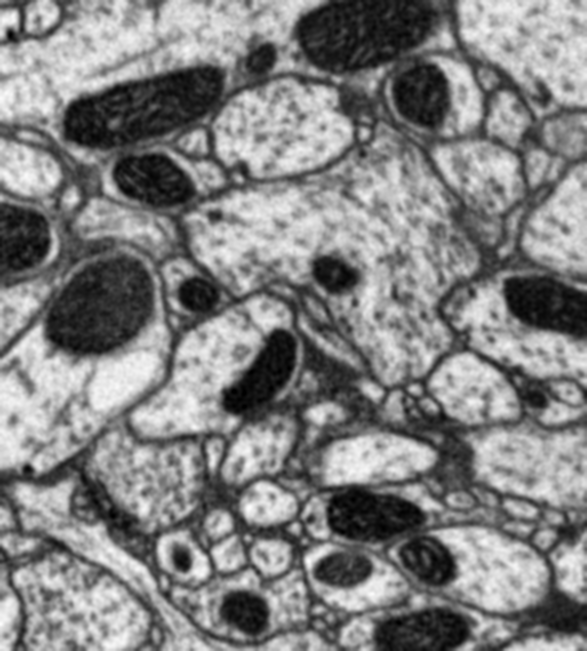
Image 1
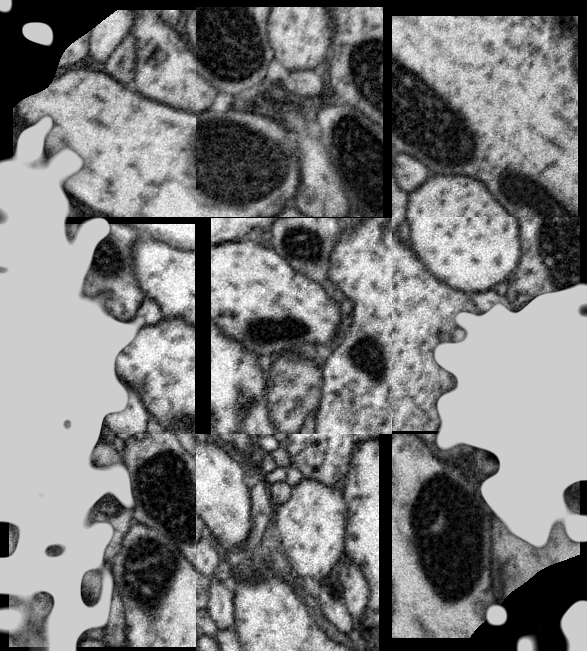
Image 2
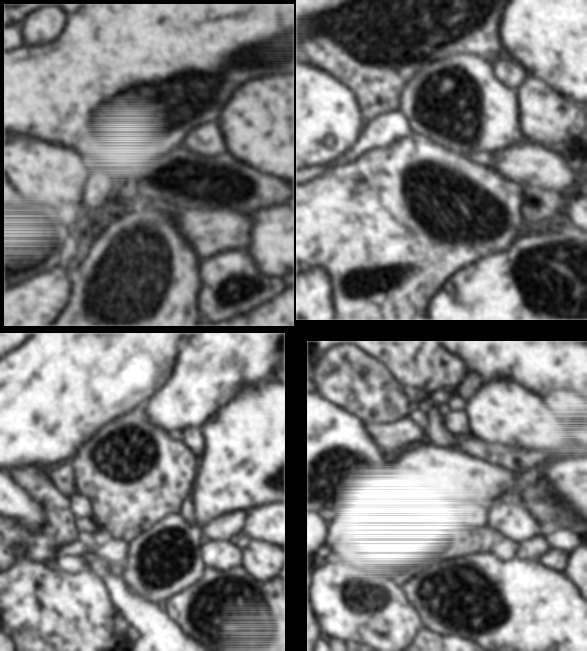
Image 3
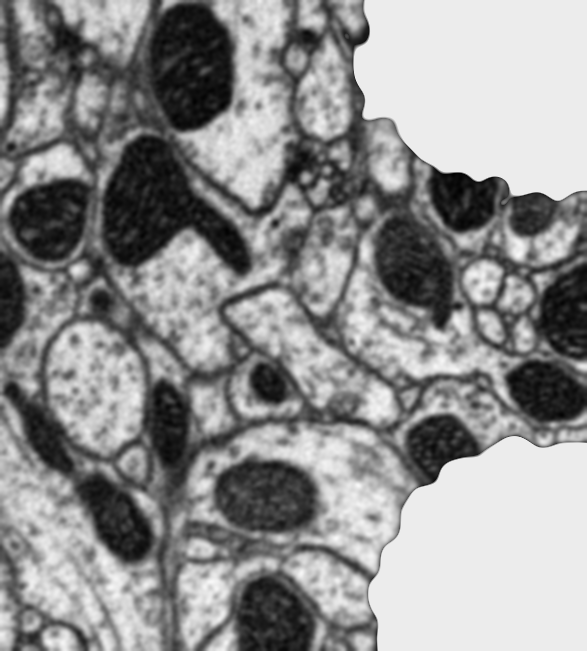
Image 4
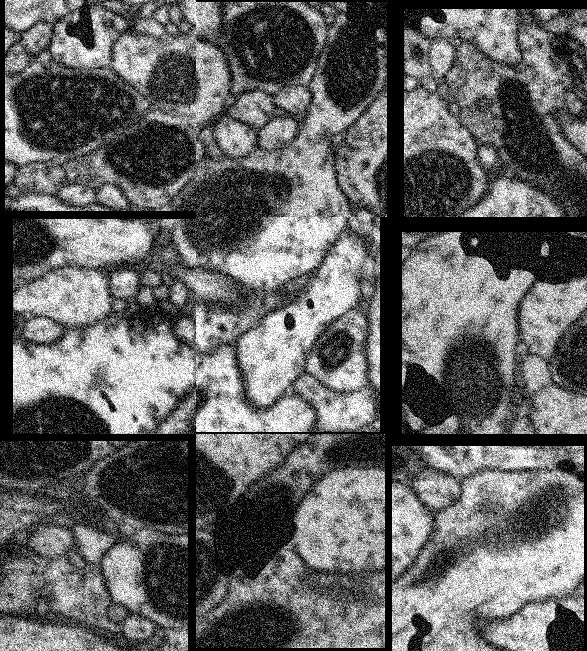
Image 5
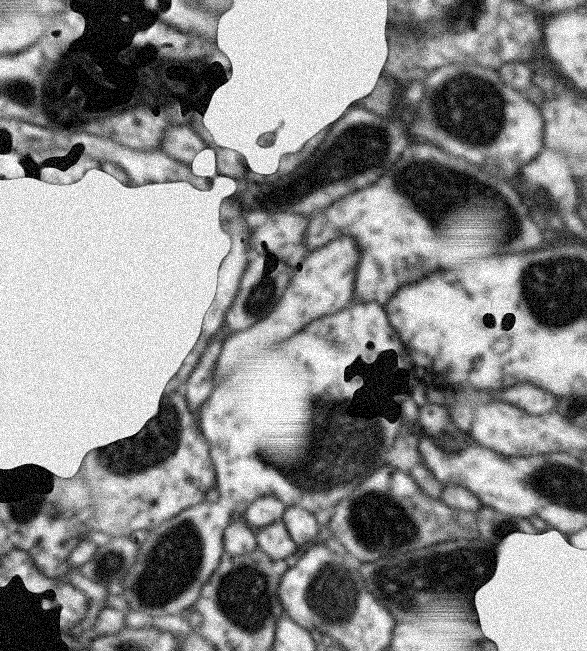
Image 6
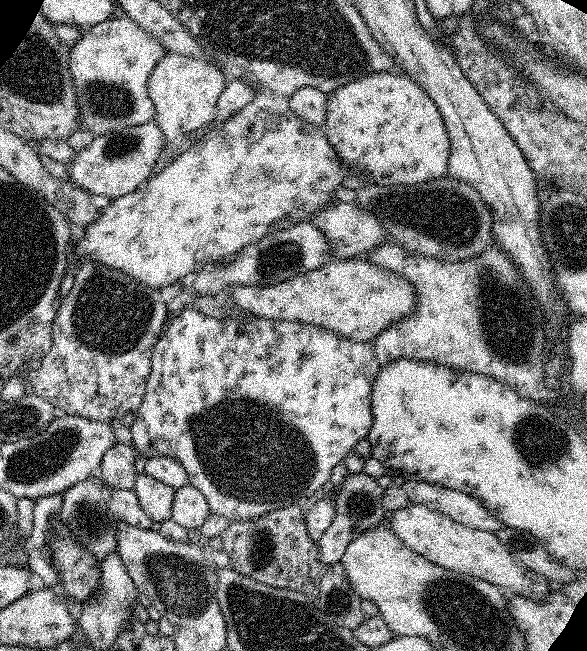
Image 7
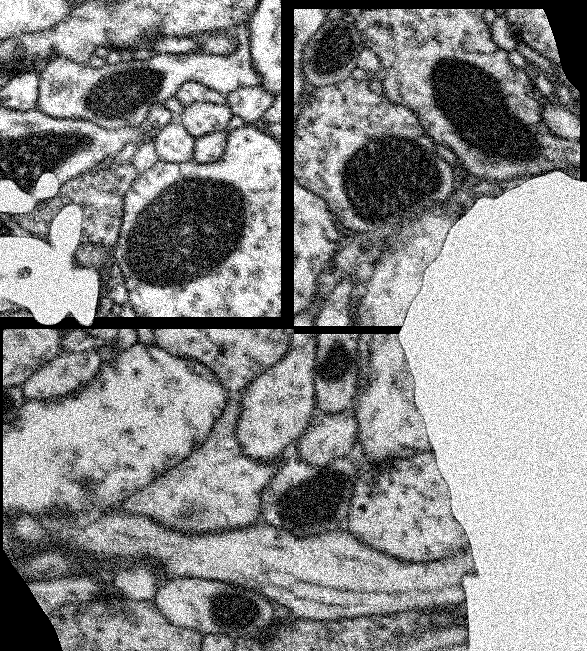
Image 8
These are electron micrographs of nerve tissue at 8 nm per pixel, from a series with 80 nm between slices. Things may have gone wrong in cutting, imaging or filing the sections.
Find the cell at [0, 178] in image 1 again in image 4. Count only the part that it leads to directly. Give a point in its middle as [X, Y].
[204, 601]

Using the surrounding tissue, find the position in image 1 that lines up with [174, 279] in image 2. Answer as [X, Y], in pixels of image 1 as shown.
[196, 398]

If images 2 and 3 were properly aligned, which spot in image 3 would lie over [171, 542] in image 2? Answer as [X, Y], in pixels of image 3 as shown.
[437, 561]

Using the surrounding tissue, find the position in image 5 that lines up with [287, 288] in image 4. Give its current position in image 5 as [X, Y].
[245, 330]

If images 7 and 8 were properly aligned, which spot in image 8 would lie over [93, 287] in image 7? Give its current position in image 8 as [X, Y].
[420, 169]

